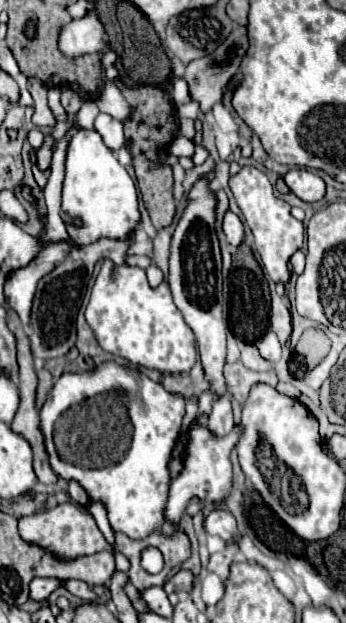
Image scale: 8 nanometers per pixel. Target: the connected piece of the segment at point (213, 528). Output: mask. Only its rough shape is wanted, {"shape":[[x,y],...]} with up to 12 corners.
{"shape":[[215,508],[205,532],[231,540],[237,524],[231,512]]}

